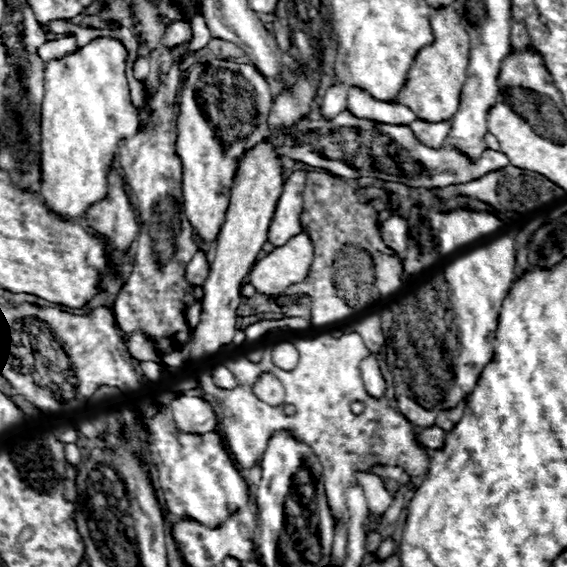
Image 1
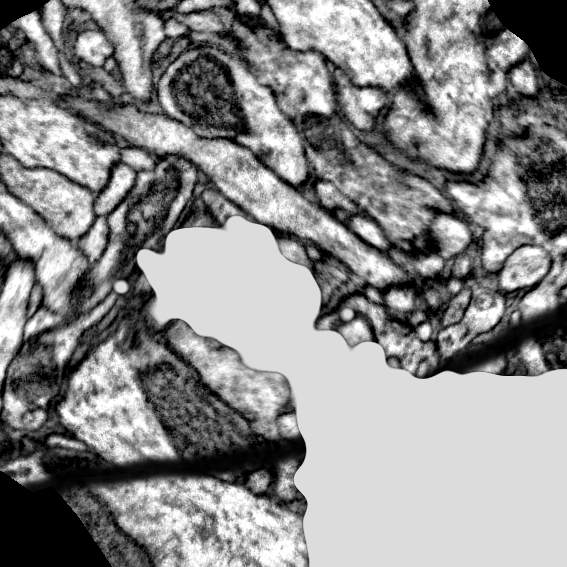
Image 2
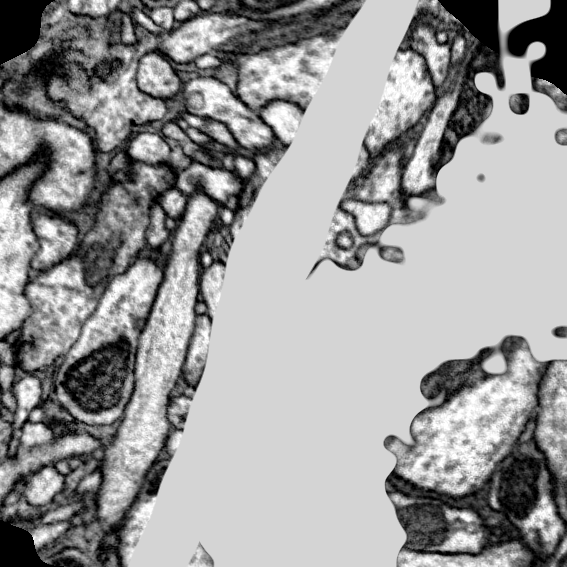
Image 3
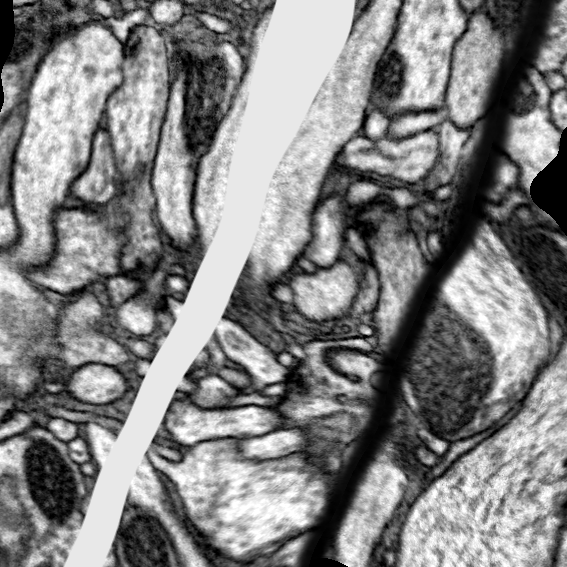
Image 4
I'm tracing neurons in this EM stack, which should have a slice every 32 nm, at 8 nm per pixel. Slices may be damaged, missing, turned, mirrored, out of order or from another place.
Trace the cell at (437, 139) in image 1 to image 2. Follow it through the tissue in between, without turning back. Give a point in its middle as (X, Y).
(94, 244)

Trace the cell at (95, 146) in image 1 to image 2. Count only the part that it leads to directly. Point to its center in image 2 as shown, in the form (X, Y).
(322, 6)

